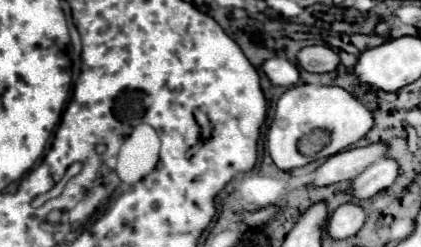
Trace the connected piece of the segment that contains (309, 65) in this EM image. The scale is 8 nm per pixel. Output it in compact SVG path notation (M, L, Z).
M313 45L313 47L303 47L297 53L297 63L301 69L311 73L327 73L339 65L339 55L329 47Z

